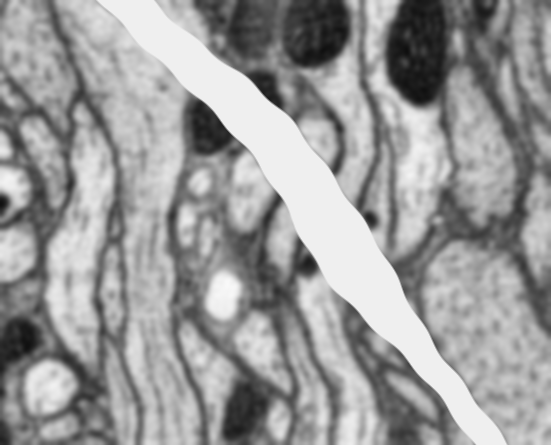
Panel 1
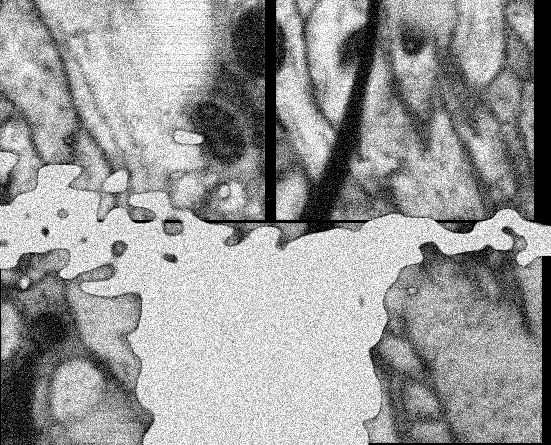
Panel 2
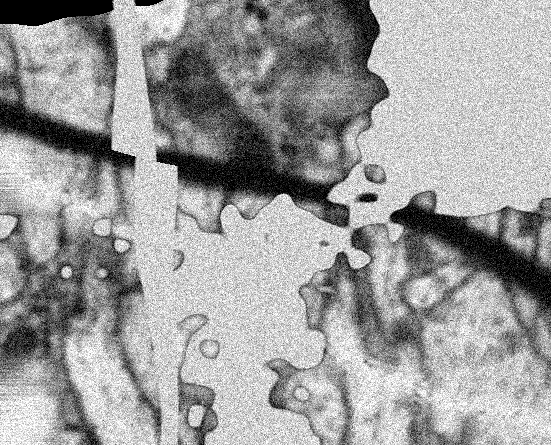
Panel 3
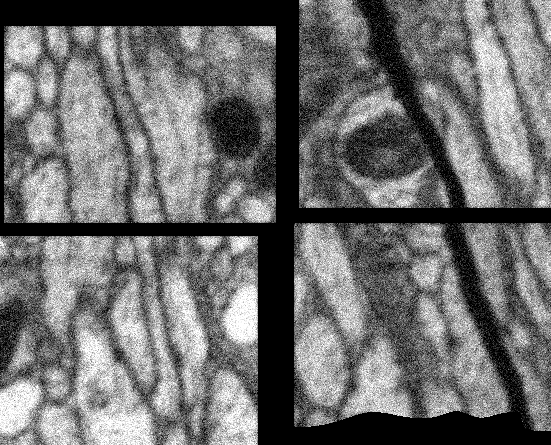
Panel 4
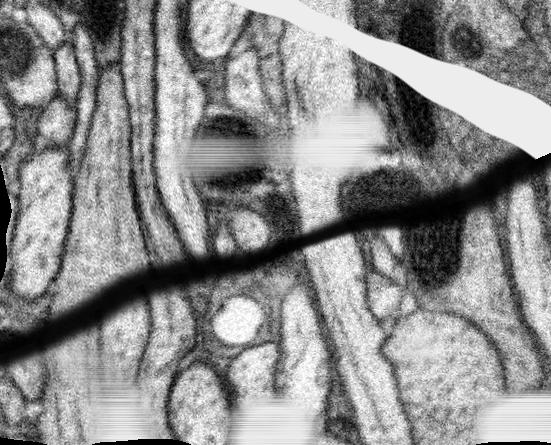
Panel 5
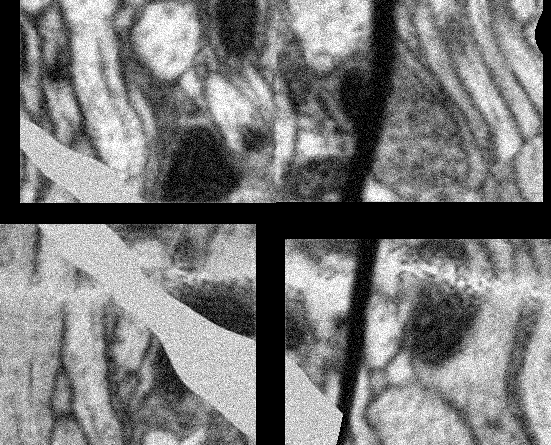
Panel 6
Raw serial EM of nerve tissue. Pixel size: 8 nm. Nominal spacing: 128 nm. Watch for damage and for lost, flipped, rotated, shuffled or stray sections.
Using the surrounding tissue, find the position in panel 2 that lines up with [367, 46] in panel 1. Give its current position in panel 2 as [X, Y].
[312, 69]

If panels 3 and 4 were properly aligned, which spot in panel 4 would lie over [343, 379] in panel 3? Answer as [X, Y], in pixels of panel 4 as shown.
[353, 318]

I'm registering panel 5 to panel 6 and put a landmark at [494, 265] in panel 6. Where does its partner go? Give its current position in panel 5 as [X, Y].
[496, 236]

